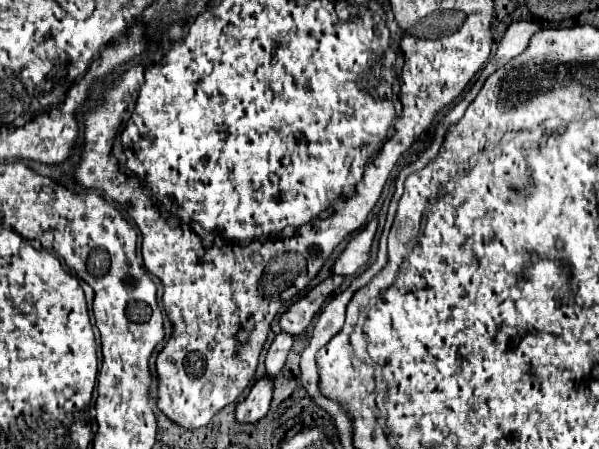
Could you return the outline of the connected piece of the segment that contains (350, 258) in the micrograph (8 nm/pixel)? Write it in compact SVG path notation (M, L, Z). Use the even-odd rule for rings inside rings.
M374 219L348 241L346 249L340 253L340 257L336 259L336 263L332 267L334 275L354 275L360 267L364 267L368 263L376 227L378 227L378 221Z

